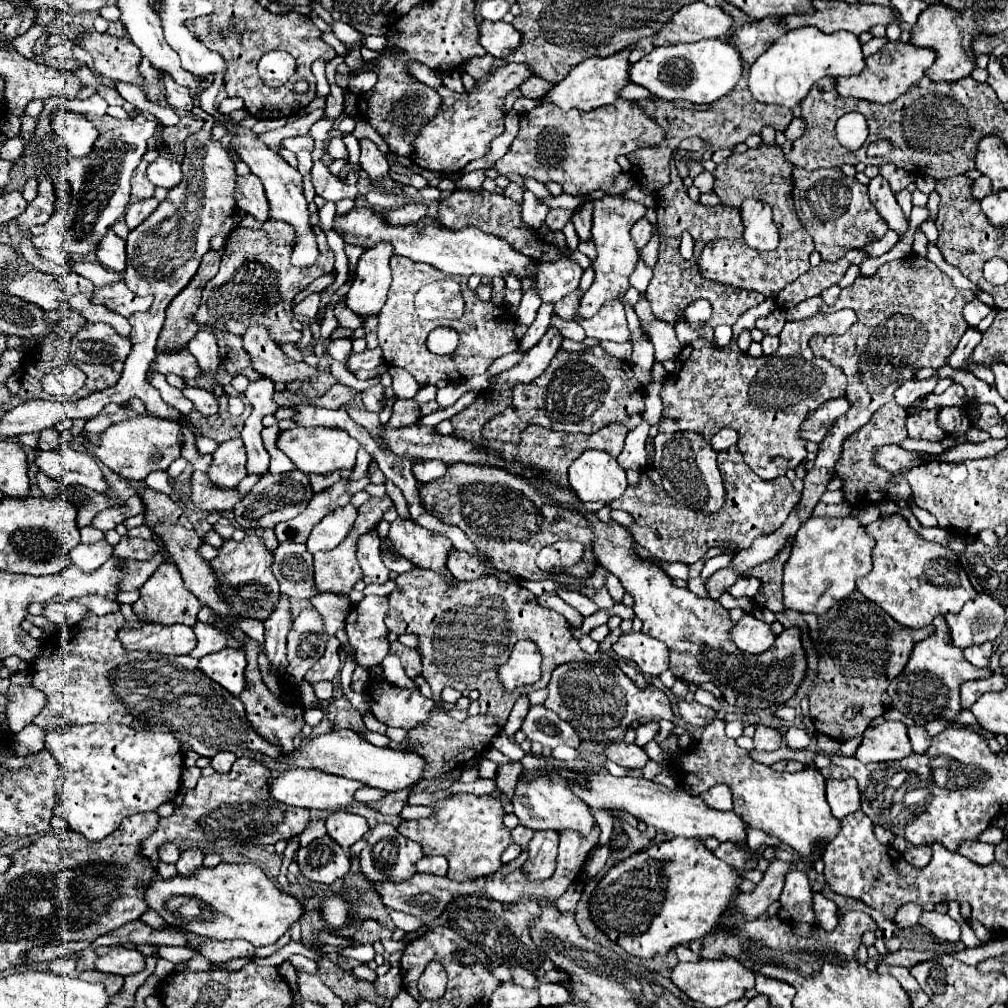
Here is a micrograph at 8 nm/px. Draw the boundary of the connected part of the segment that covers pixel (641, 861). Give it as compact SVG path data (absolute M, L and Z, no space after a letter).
M673 838L635 852L615 864L589 900L591 916L595 924L623 950L639 958L653 958L657 954L667 954L667 950L677 944L687 944L709 934L737 894L741 880L743 876L719 860L699 838Z

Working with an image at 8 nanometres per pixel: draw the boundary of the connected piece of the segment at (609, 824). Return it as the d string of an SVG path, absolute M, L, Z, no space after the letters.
M592 808L591 813L598 823L601 831L599 842L595 847L595 849L598 849L610 840L610 836L612 835L614 830L614 817L609 812L593 810Z

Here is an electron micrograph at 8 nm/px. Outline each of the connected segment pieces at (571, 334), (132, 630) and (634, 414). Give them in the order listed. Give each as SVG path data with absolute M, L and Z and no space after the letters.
M553 314L551 317L551 326L555 326L563 334L564 338L582 342L582 340L585 338L584 330L582 329L581 325L579 323L573 322L573 321L565 321L556 314Z
M123 624L119 628L119 640L125 650L145 650L161 654L189 654L197 646L197 636L193 628L183 624L159 626L159 624Z
M593 346L583 352L559 350L539 378L527 384L515 384L513 402L509 408L519 422L541 424L563 432L593 434L593 430L599 430L615 420L633 430L643 420L645 402L641 384L635 380L631 366L625 360L609 356L599 346Z

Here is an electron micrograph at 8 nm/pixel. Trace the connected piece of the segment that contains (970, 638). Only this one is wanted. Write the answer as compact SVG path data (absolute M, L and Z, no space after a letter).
M979 594L959 614L947 614L947 624L951 628L953 644L959 648L975 646L987 640L995 640L997 634L1005 626L1005 608L989 598L987 594Z

